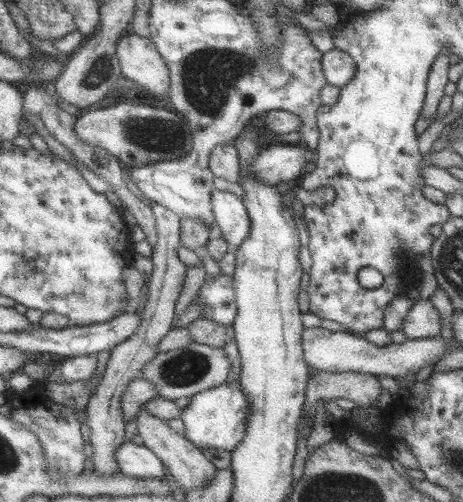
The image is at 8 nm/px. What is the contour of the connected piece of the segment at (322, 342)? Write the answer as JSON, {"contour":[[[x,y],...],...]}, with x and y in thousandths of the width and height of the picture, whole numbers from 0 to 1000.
{"contour":[[[654,653],[652,689],[667,729],[702,741],[771,741],[793,747],[844,749],[851,755],[905,741],[909,733],[950,717],[965,703],[950,669],[914,675],[862,673],[838,689],[810,689],[788,671],[771,671],[749,661],[713,661],[702,653]]]}

